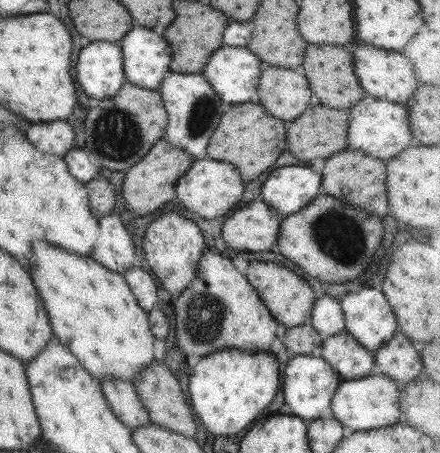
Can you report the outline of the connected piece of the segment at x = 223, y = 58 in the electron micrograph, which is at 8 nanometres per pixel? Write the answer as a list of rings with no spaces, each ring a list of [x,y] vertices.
[[[221,46],[207,59],[203,65],[201,74],[205,76],[213,92],[222,101],[224,105],[233,105],[238,103],[257,101],[257,81],[259,81],[259,69],[262,64],[257,56],[253,55],[246,47]]]

